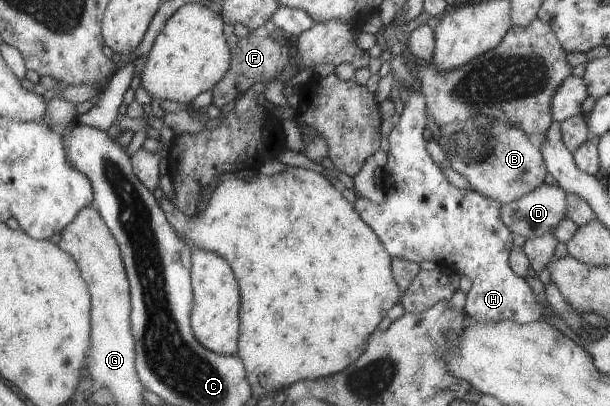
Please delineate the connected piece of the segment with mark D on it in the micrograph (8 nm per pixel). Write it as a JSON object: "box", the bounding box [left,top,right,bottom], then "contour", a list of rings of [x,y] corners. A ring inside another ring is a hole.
{"box":[501,183,568,239],"contour":[[[542,183],[525,196],[501,204],[501,221],[525,239],[550,234],[568,217],[566,196],[560,186]]]}

